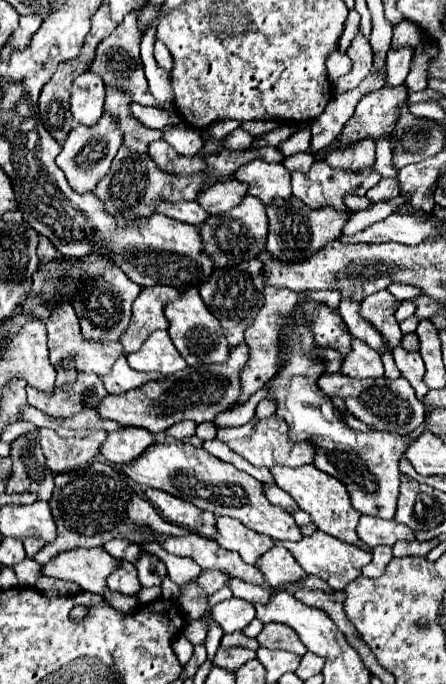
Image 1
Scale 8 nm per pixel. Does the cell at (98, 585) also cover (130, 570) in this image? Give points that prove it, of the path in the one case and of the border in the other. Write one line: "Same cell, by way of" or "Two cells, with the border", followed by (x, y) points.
Two cells, with the border (121, 559), (119, 569), (116, 569), (108, 577), (106, 583), (112, 591), (119, 591), (124, 595), (137, 597)

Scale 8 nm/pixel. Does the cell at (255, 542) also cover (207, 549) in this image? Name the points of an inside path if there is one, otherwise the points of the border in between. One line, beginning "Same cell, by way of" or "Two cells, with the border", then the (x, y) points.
Two cells, with the border (211, 538), (214, 539), (214, 541), (216, 541), (216, 543), (222, 549), (234, 550), (247, 564), (255, 565)

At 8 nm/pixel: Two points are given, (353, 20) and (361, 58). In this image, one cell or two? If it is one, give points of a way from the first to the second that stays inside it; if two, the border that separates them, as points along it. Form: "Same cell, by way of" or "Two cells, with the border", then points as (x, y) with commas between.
Two cells, with the border (346, 54), (346, 51), (348, 51), (348, 47), (350, 47), (350, 43), (352, 43), (354, 37), (356, 37), (356, 33), (361, 29)

